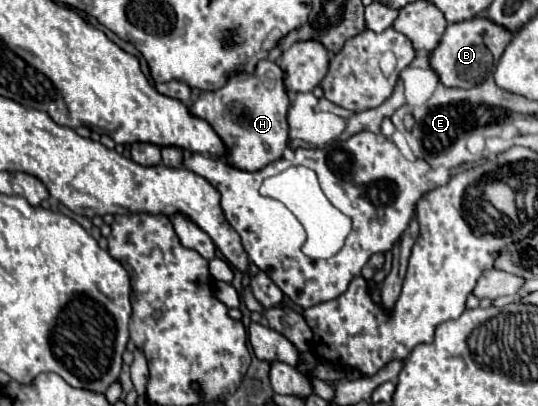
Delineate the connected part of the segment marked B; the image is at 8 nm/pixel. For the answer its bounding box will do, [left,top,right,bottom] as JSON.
[430,18,512,88]

